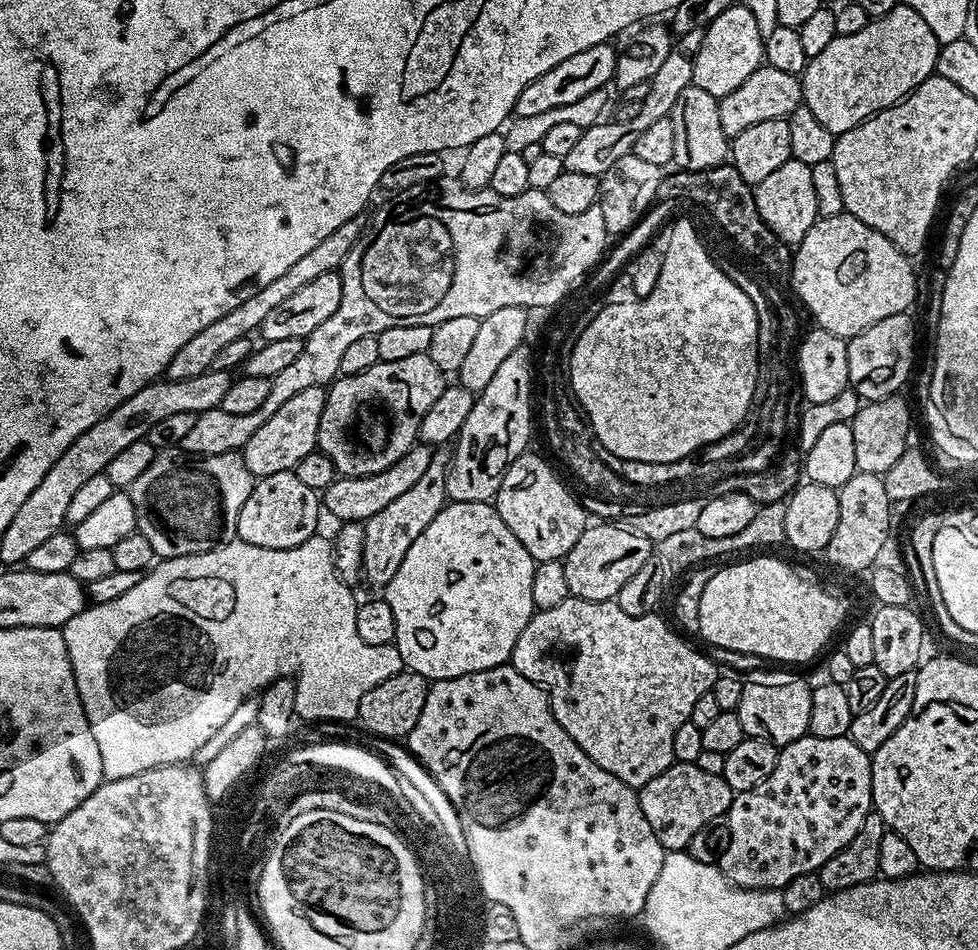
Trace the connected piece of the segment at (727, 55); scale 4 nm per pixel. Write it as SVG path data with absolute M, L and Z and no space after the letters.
M734 2L714 22L703 29L702 46L694 58L694 78L692 82L706 94L717 98L730 94L730 90L738 90L754 70L765 63L764 38L758 30L758 21L750 10L746 10L743 2Z

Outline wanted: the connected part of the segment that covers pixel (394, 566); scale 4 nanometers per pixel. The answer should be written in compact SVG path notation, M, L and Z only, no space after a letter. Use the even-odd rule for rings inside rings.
M440 446L432 453L430 467L422 474L422 479L406 494L394 498L383 510L378 510L370 519L363 521L364 545L362 546L363 579L372 584L387 586L390 578L398 574L398 566L402 566L402 558L410 551L410 546L438 518L438 514L449 503L446 482L448 481L448 465L450 463L450 452L447 447Z

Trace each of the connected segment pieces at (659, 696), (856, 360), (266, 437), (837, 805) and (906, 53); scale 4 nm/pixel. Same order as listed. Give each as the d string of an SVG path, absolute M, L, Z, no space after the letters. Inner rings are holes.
M569 596L566 602L532 615L514 646L510 661L512 667L517 668L530 682L543 685L552 713L562 730L574 738L576 745L594 763L602 766L602 770L614 774L621 782L637 790L658 778L658 774L674 763L674 733L678 726L689 723L694 702L717 687L717 665L705 653L704 657L698 649L691 648L686 642L688 640L669 624L660 614L626 614L626 610L619 608L615 600L583 600ZM560 644L576 646L576 650L566 650L566 656L562 658L564 664L560 660L560 652L554 652Z
M908 312L890 314L890 318L866 326L866 330L847 341L848 383L861 401L885 400L887 396L897 395L907 382L916 356L916 324L910 317Z
M310 386L310 390L301 390L289 398L274 415L246 442L242 450L246 470L254 478L290 472L295 469L306 454L317 451L318 422L322 422L322 410L326 406L327 391L318 386Z
M809 734L783 745L779 753L770 778L754 786L754 790L735 793L726 813L730 842L719 858L718 867L737 888L779 890L802 874L819 873L823 864L830 862L842 846L852 841L864 819L873 811L872 758L848 736L818 738Z
M906 2L897 3L890 14L869 19L868 24L858 34L837 36L822 54L811 57L802 73L804 85L803 107L814 113L814 118L833 132L836 137L846 130L854 130L863 120L869 120L891 104L897 104L905 96L911 94L921 82L928 79L936 71L936 59L940 53L940 41L936 40L934 30L926 26L926 18L918 14Z

